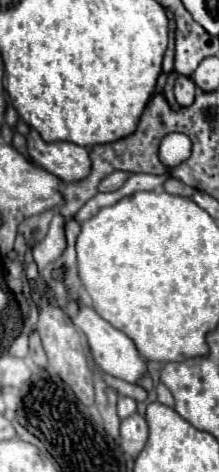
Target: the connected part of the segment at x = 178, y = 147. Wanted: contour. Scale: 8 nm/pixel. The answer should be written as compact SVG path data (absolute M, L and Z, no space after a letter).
M178 133L166 135L160 143L160 153L158 153L162 165L168 169L174 169L176 165L180 165L190 157L190 147L192 143L188 141L186 135L178 135Z

